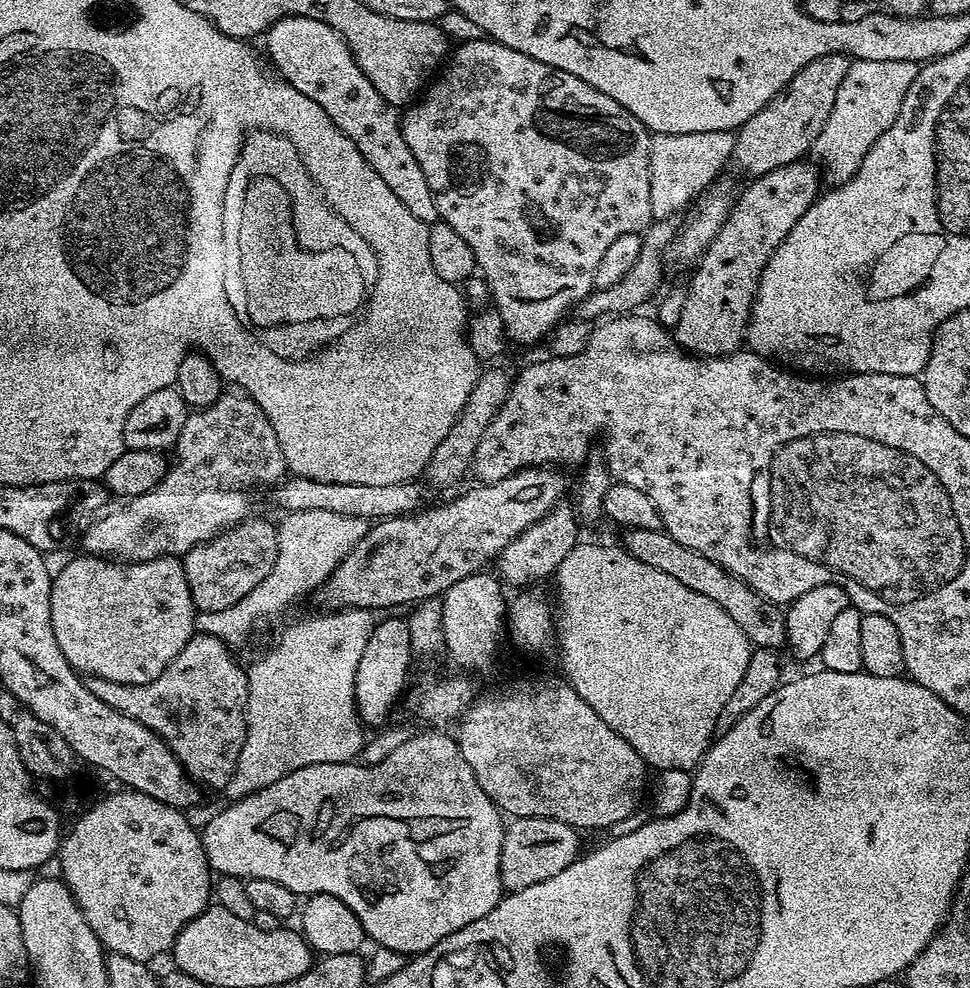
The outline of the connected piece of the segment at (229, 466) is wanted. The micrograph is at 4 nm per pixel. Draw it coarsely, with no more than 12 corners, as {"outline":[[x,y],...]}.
{"outline":[[239,390],[189,411],[166,478],[83,529],[83,551],[182,558],[285,479]]}

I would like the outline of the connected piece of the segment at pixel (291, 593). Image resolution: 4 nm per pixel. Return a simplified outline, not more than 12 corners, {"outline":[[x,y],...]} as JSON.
{"outline":[[330,510],[289,512],[278,559],[195,631],[242,643],[260,616],[315,593],[362,535]]}

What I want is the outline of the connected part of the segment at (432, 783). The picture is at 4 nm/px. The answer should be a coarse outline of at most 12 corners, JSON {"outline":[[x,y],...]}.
{"outline":[[455,735],[302,766],[202,828],[404,958],[502,899]]}

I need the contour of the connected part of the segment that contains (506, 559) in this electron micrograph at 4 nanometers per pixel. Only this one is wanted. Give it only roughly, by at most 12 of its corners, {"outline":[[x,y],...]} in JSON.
{"outline":[[557,506],[494,560],[505,585],[551,577],[576,545],[576,513]]}

